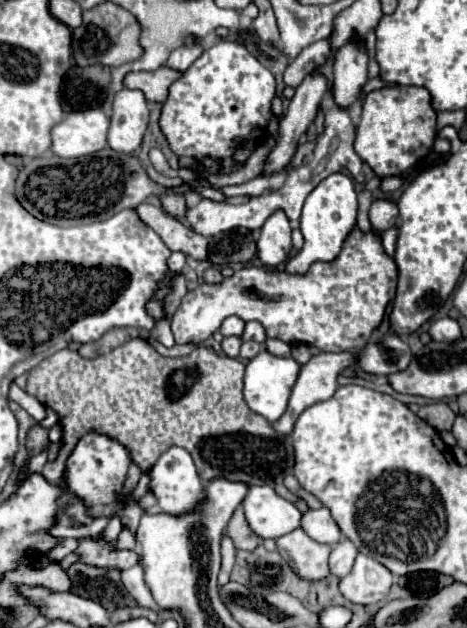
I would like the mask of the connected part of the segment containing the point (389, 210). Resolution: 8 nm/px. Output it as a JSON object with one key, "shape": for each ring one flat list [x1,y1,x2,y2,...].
{"shape":[[374,200,370,208,370,222,374,230,390,230,398,220,398,208,394,202,388,200]]}

